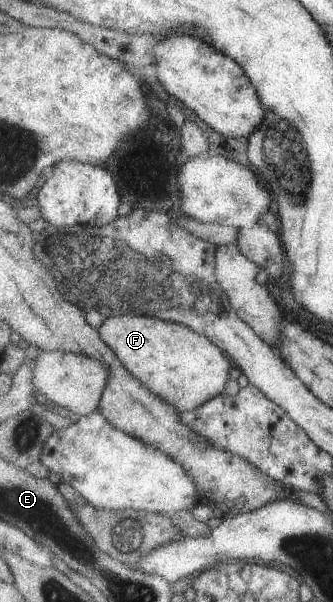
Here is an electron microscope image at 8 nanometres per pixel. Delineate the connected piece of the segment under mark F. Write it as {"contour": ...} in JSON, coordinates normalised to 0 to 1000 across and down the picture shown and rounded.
{"contour":[[[363,522],[363,523],[318,523],[318,530],[306,535],[297,547],[303,565],[330,578],[339,585],[366,598],[366,603],[387,613],[390,620],[399,620],[456,653],[477,656],[492,666],[514,669],[532,681],[550,684],[568,684],[586,681],[604,673],[613,673],[628,663],[643,663],[652,656],[670,653],[682,633],[694,630],[691,615],[700,610],[697,600],[688,593],[676,591],[658,575],[646,573],[640,566],[625,565],[619,558],[580,551],[580,547],[541,540],[529,535],[505,532],[483,532],[480,528],[459,528],[444,525],[417,525],[408,522]]]}

